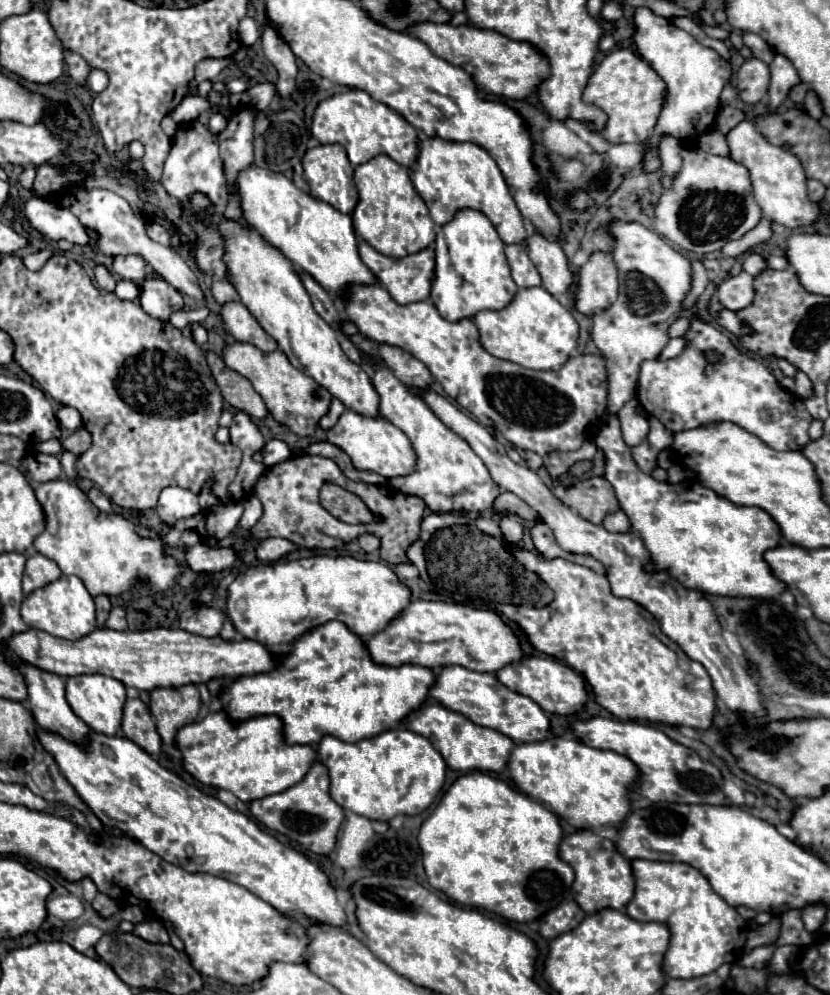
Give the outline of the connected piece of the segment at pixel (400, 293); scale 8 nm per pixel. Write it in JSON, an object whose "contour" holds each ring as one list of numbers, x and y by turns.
{"contour":[[360,239,358,251,360,251,360,259,364,261,364,265,374,273,378,283,386,287,386,291,392,295,392,299,396,303,402,303,402,305,416,303,416,301,426,301,430,297,430,279,434,273,434,247,426,247,418,253,402,257,402,259,392,259,392,257,378,253,366,241]]}

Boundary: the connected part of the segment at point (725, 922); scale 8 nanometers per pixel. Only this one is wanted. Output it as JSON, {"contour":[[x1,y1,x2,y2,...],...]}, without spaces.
{"contour":[[632,861,636,891,626,905,626,913,636,921,656,921,670,929,670,947,662,961,662,971,670,979,692,979,716,971,724,963,740,959,746,941,746,921,718,897,708,879,686,863]]}

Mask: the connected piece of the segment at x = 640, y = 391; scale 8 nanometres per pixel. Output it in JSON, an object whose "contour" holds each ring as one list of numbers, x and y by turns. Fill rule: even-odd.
{"contour":[[700,315,690,317,690,329,686,331,684,339,686,347,678,357,668,361,644,361,640,365,636,399,650,417,656,417,672,433,696,429,710,421,732,421,778,451,800,451,810,443,808,427,812,423,812,415,806,409,800,409,800,399,786,391,760,361,740,353,722,331,708,325,704,319,700,319],[706,351,720,355,720,361,706,361]]}

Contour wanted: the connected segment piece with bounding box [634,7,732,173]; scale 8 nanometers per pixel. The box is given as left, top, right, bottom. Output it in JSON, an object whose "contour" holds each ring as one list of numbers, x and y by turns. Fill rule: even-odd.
{"contour":[[646,7,636,9,634,21,636,21,634,41,640,57,646,59,668,85,668,97,664,101,656,127,646,139,648,149,642,161,642,171,654,173,662,167,660,153,658,153,658,143,662,137,670,135,676,139,688,139,688,143,692,143,714,125,716,113,720,109,720,93,726,85,730,85,732,67,730,61,722,59,714,49,700,45,690,33,674,27,670,19,656,17],[710,111,712,111,712,119,710,119]]}

